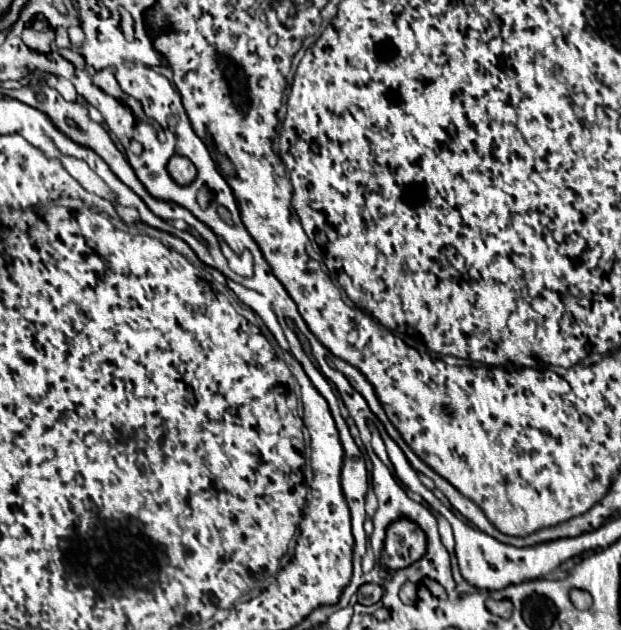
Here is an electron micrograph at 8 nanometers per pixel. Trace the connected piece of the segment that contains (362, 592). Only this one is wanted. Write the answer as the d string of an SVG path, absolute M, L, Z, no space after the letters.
M363 584L359 590L357 590L357 602L359 604L377 604L381 600L381 586L379 584Z

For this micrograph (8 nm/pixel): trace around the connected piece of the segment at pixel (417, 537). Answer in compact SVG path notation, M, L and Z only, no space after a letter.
M399 520L387 528L381 558L387 570L401 570L417 562L425 554L425 548L427 548L425 532L413 522Z

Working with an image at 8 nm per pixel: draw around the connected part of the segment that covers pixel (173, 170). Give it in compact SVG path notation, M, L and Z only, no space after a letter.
M173 156L173 158L169 160L169 164L167 164L167 170L169 170L169 176L171 176L177 184L181 184L181 186L193 182L193 178L195 178L195 174L197 174L197 168L195 168L193 162L191 162L189 158L185 158L185 156Z

